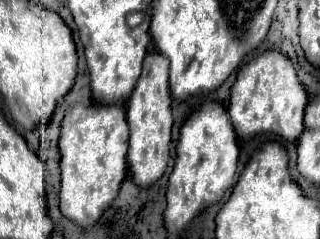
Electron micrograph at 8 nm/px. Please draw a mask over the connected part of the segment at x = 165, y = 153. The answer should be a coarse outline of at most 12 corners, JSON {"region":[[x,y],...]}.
{"region":[[150,51],[126,119],[138,187],[166,171],[172,143],[168,61]]}

